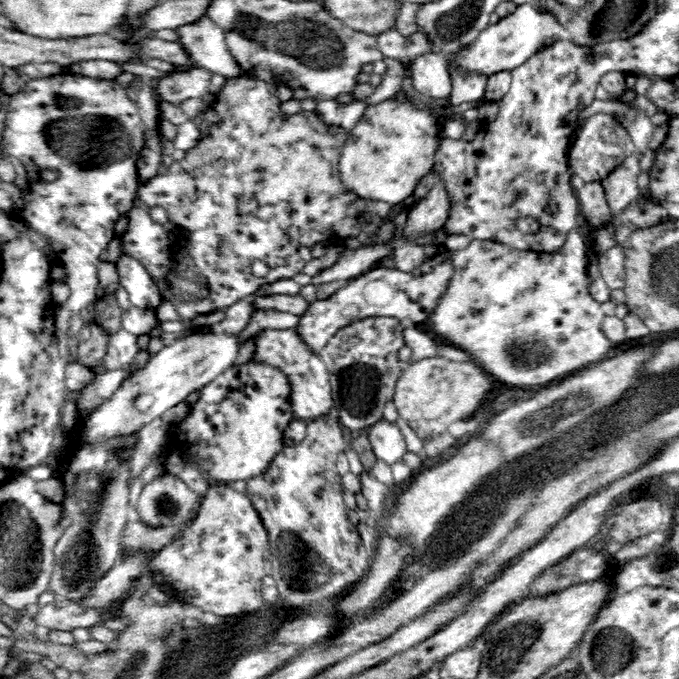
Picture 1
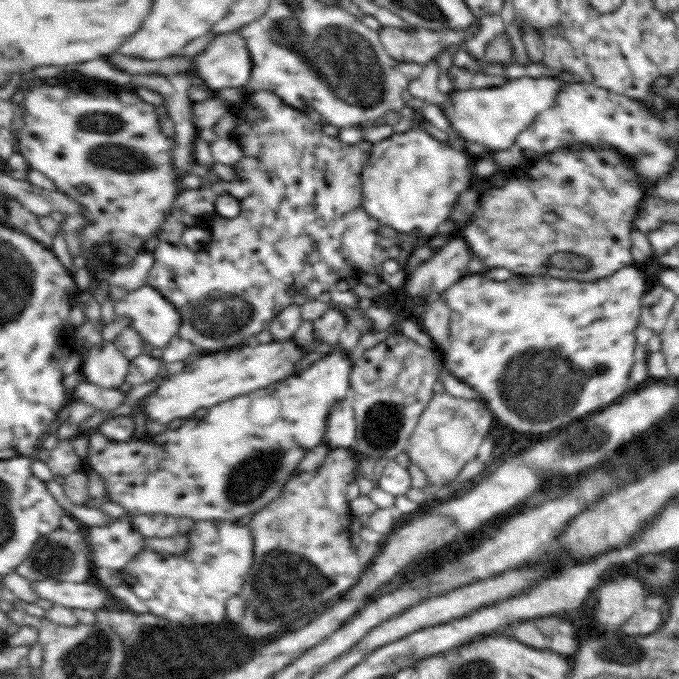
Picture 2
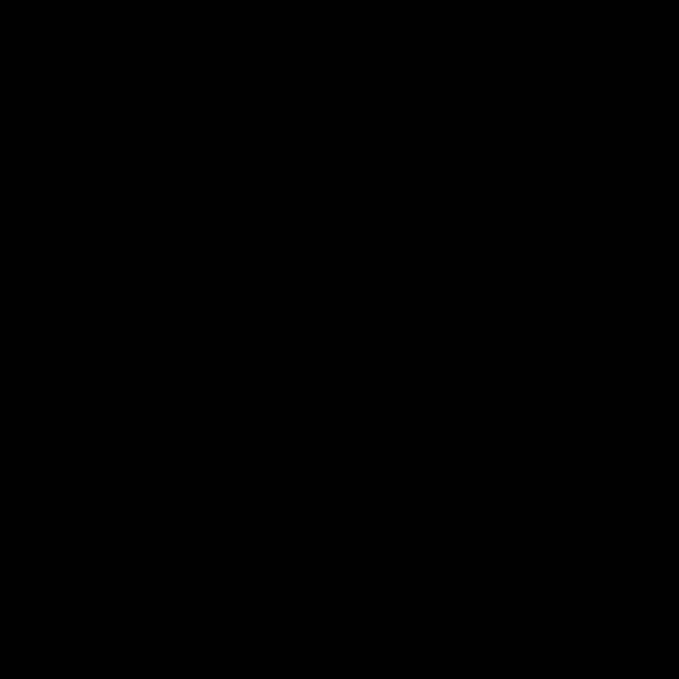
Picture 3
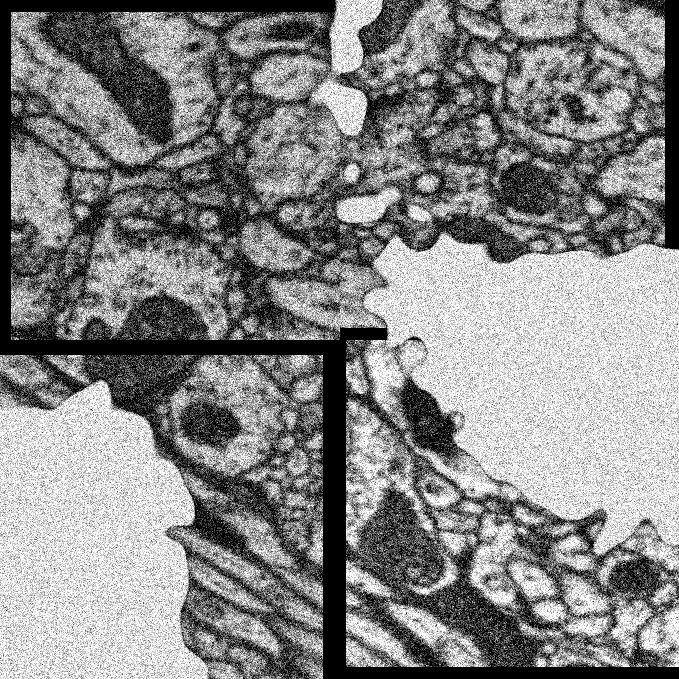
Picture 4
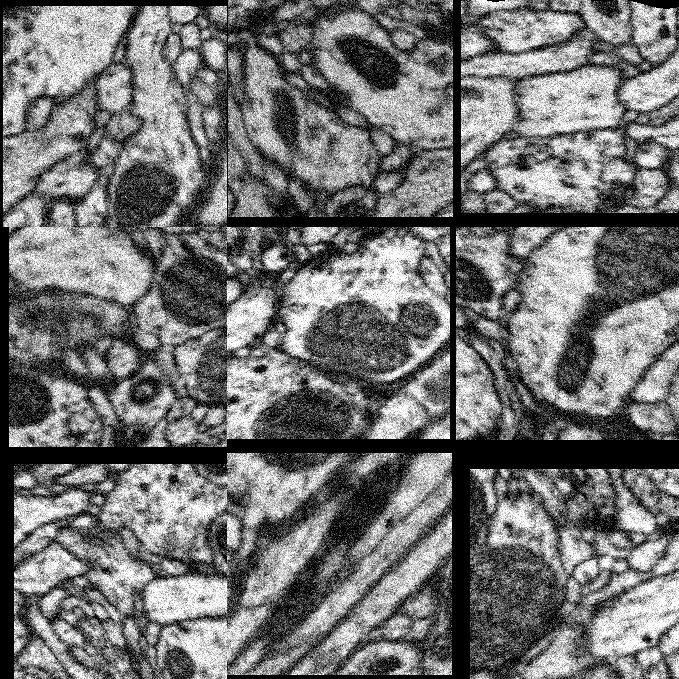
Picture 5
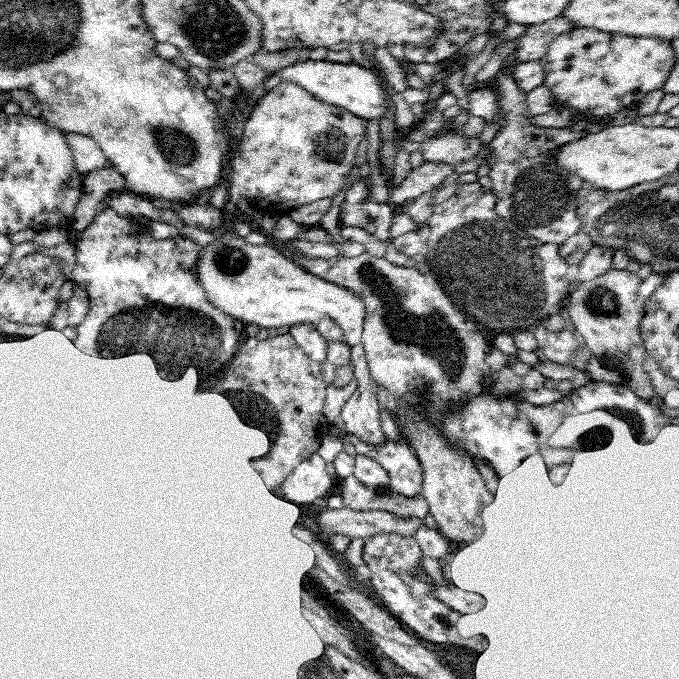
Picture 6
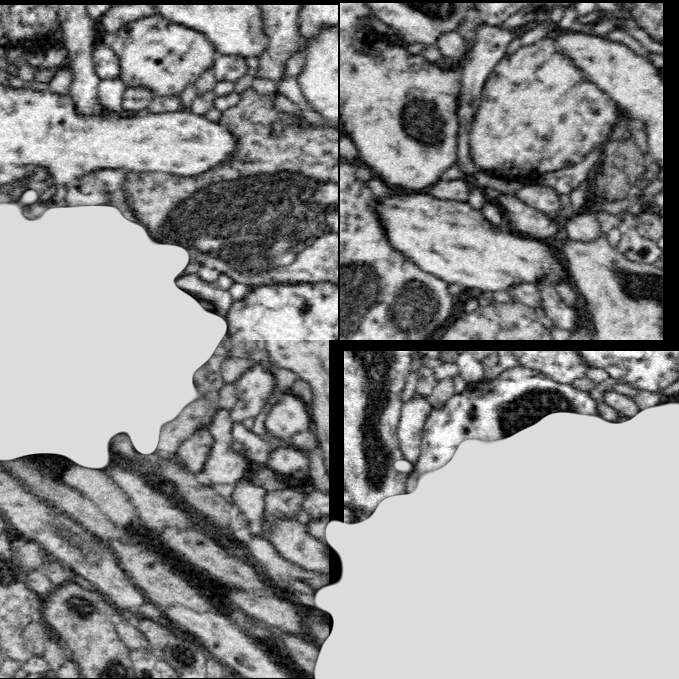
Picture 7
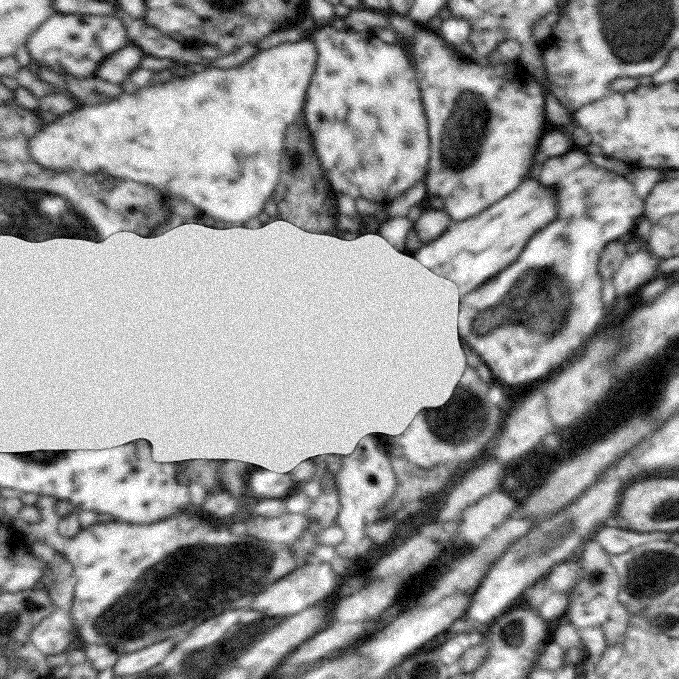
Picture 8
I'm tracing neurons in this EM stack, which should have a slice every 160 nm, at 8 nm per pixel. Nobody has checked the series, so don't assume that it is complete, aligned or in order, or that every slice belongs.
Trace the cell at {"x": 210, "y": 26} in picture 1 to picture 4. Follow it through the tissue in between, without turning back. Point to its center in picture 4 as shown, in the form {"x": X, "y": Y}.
{"x": 489, "y": 65}

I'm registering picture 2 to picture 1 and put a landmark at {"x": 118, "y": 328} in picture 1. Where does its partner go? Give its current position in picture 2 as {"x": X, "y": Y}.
{"x": 135, "y": 353}

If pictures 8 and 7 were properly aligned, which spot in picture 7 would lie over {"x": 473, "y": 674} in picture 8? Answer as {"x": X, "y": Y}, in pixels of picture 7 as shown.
{"x": 129, "y": 655}

